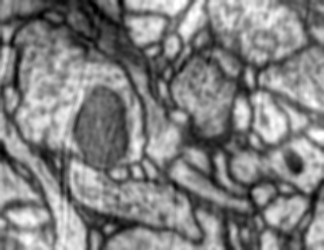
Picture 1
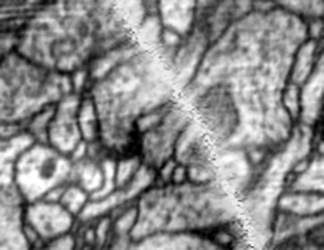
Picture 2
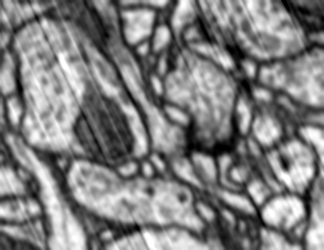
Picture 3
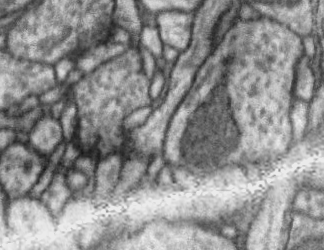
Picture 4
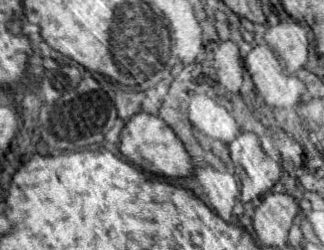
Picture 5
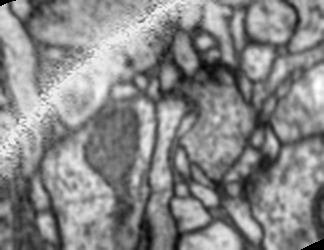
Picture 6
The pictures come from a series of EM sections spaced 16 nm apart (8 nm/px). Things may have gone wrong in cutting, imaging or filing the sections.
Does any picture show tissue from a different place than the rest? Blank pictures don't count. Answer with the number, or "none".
5

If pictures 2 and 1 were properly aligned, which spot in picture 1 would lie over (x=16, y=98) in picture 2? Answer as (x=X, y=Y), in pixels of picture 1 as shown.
(x=312, y=86)

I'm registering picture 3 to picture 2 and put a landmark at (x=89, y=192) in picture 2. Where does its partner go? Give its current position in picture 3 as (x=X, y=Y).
(x=243, y=185)

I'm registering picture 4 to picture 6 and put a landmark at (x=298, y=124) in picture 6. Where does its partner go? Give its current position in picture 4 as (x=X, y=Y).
(x=29, y=71)

